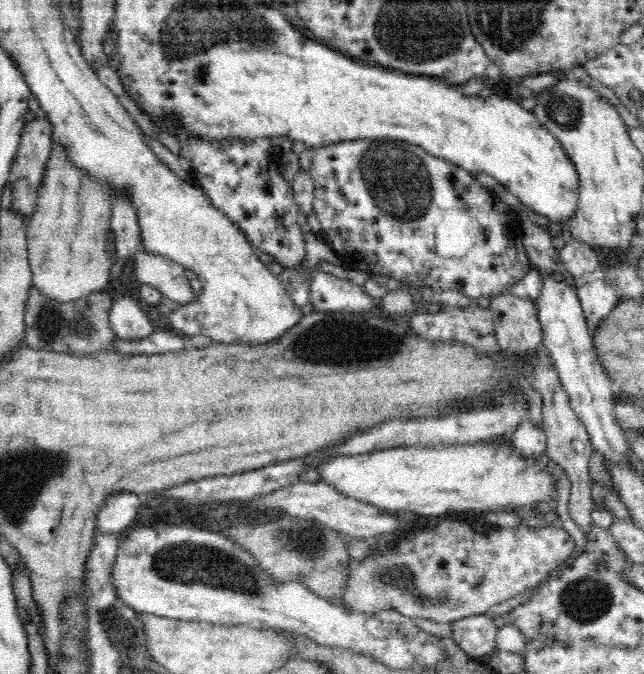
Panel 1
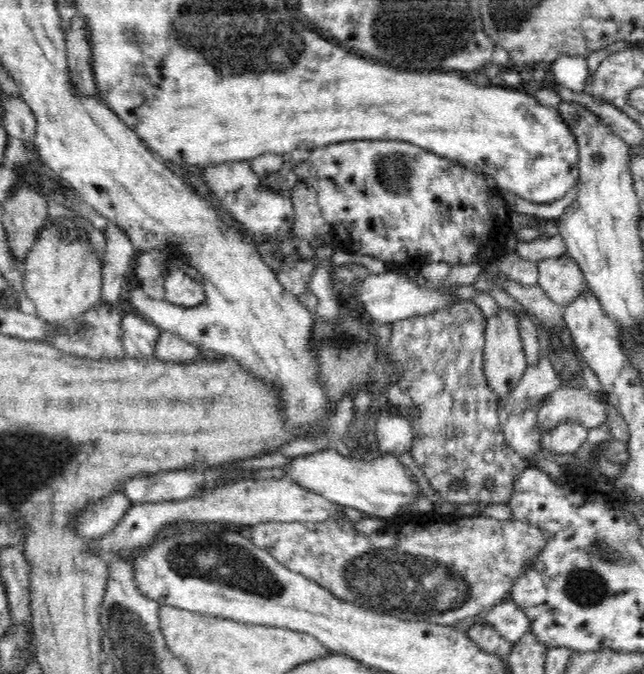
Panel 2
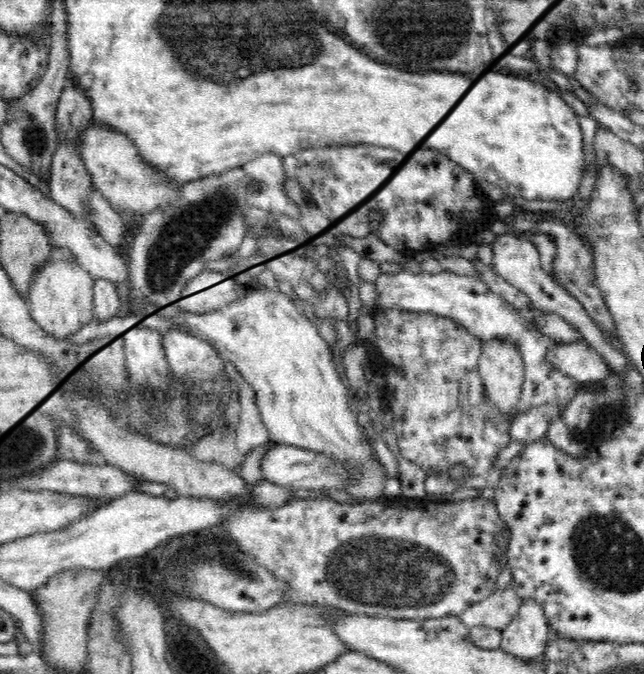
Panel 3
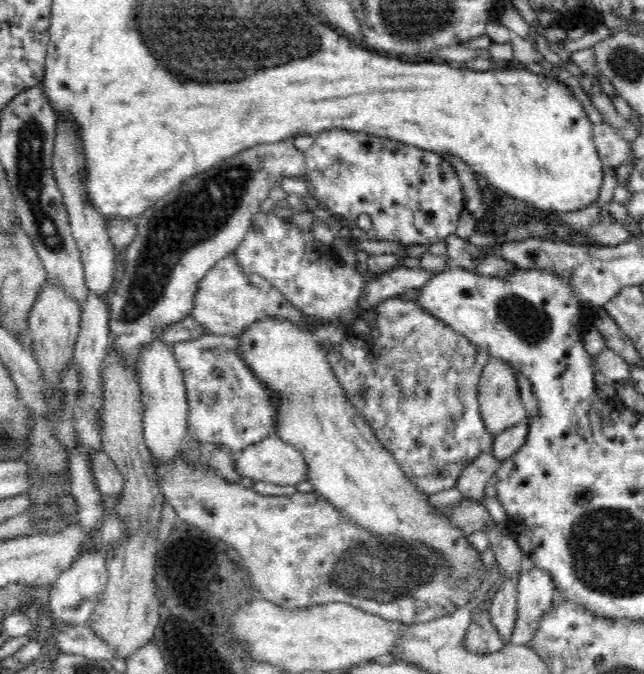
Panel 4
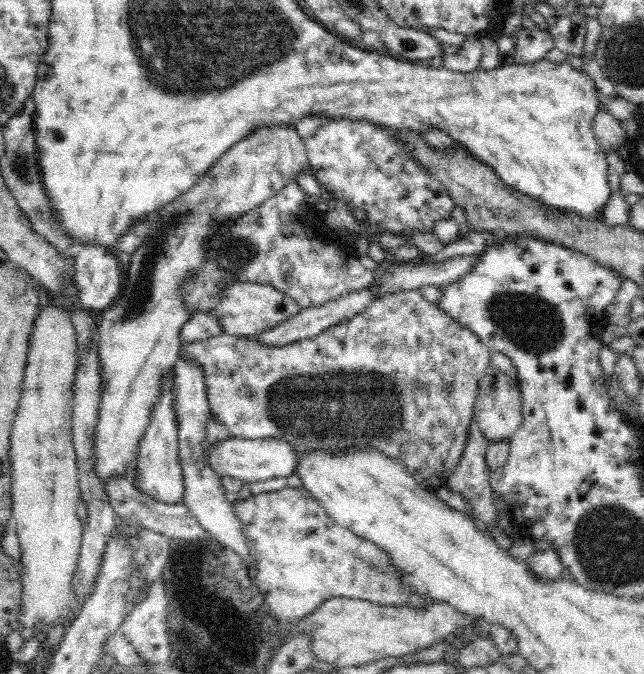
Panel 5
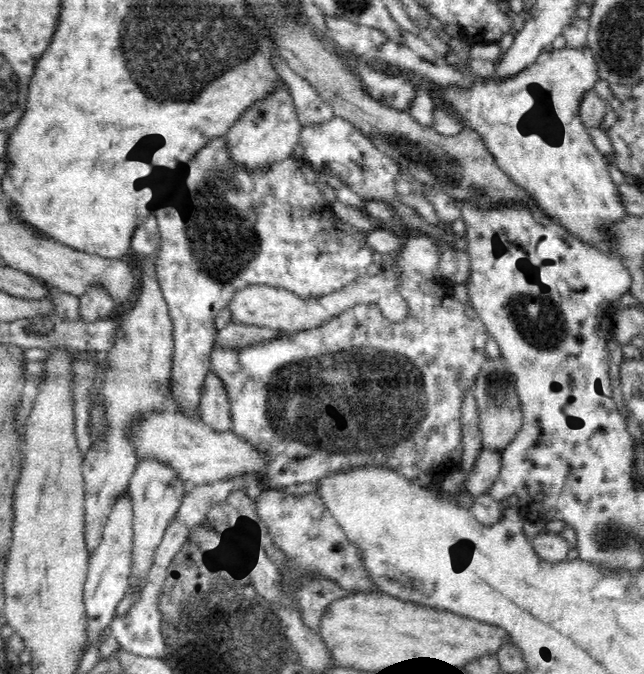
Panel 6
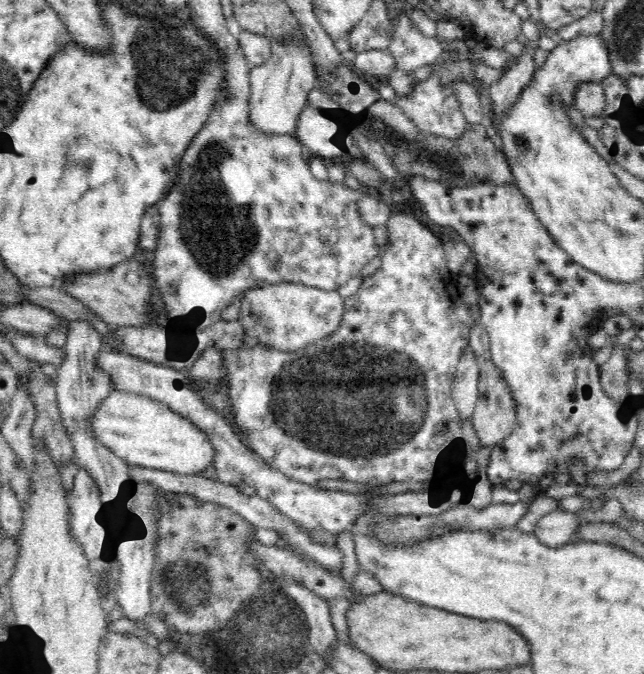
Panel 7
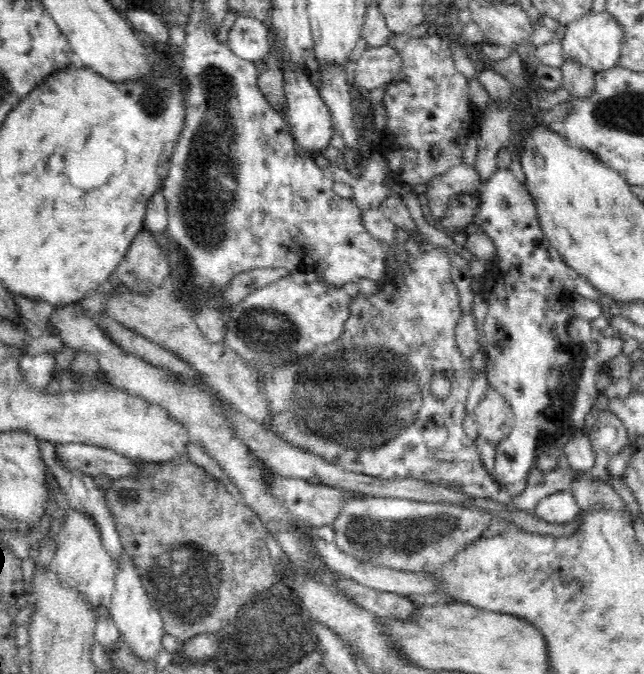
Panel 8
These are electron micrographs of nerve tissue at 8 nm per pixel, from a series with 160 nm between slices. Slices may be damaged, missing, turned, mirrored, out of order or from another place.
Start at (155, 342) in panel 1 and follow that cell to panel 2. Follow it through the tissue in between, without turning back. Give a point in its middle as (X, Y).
(170, 348)

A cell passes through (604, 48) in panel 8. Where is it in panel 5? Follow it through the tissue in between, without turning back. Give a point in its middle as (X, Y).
(153, 69)

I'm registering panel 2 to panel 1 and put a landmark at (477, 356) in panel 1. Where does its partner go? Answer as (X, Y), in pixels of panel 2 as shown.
(470, 359)

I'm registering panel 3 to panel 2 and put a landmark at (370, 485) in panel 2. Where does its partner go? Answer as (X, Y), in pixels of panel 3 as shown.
(368, 475)

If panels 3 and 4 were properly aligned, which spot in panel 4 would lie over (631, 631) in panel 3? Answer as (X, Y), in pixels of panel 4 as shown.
(633, 633)

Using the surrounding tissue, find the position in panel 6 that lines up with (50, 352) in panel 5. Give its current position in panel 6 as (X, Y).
(60, 346)

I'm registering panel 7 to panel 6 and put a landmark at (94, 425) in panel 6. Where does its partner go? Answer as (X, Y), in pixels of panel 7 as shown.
(84, 430)

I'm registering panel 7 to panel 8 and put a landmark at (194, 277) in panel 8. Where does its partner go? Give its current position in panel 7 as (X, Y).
(194, 277)

